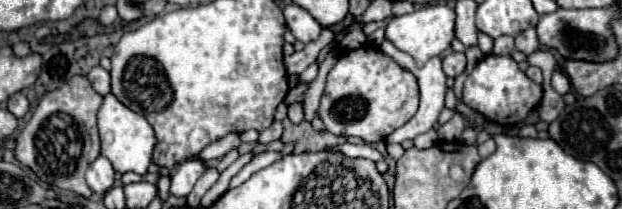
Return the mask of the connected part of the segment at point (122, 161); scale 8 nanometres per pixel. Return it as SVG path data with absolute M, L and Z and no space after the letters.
M112 93L104 97L104 103L98 111L98 131L100 131L100 143L102 143L102 155L112 163L114 171L126 173L134 171L138 175L144 175L148 165L152 163L152 149L156 145L156 137L148 121L132 113L128 107L124 107Z

